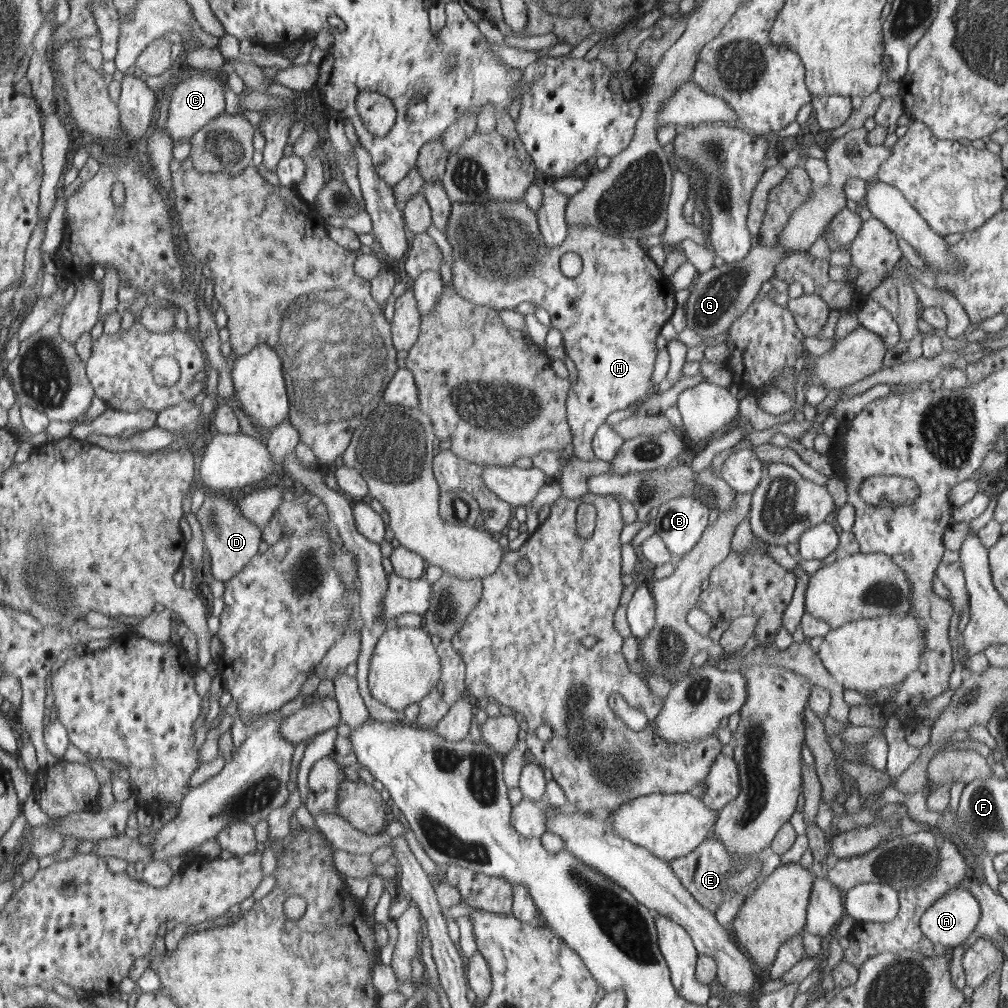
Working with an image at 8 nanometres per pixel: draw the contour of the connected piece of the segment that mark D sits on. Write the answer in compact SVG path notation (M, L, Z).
M207 490L203 505L195 514L202 526L204 550L210 552L212 575L216 581L222 583L229 582L235 575L242 572L253 557L257 556L260 542L262 542L260 538L263 538L260 536L261 528L244 518L240 510L232 506L228 497L230 497L228 492L216 493Z

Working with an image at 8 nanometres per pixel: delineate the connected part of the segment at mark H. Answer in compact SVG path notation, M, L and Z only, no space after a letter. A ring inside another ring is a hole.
M523 198L501 202L496 199L480 203L452 202L444 235L455 255L451 271L453 285L459 295L472 302L484 302L484 306L496 310L531 302L550 314L551 324L562 333L565 352L578 370L577 382L567 398L571 433L574 435L571 442L573 454L580 460L595 460L593 437L606 418L642 397L649 398L660 392L652 381L652 374L658 332L676 308L672 284L664 278L661 268L638 246L636 239L606 235L589 224L568 224L564 243L548 249L548 242L540 231L539 214L525 204ZM569 252L578 254L584 264L582 271L573 278L560 271L560 258Z

